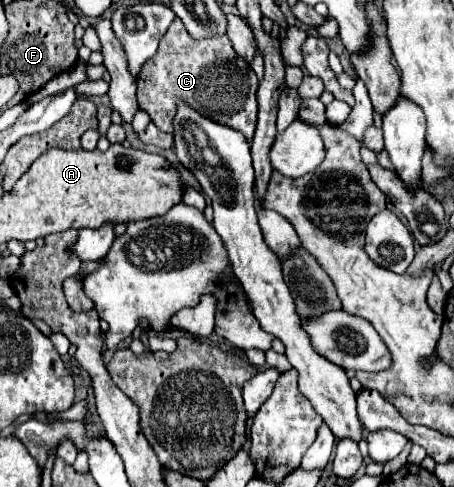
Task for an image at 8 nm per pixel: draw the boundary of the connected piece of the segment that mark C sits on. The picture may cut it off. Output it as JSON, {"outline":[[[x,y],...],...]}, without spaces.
{"outline":[[[175,18],[159,42],[157,56],[147,60],[137,76],[137,98],[139,108],[145,110],[163,132],[173,132],[177,104],[185,102],[201,116],[239,130],[247,142],[251,142],[257,124],[257,86],[259,80],[251,64],[241,60],[227,36],[193,40],[181,20]]]}

